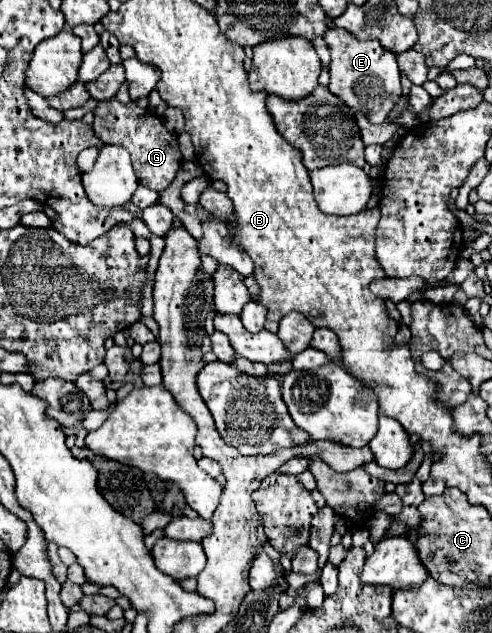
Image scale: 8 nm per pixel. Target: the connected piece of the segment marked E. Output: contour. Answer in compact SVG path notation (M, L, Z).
M338 27L328 29L324 35L324 41L332 55L328 89L336 97L340 97L346 105L364 113L370 119L370 123L384 123L392 105L402 95L400 69L398 69L396 55L384 49L380 41L374 41L374 39L358 41L352 33Z

